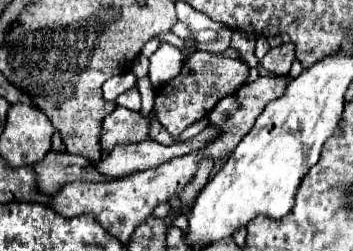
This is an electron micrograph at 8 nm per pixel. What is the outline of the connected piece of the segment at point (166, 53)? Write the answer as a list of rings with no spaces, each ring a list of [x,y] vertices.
[[[162,44],[152,56],[150,56],[150,82],[154,88],[162,86],[164,82],[174,80],[184,64],[182,52],[172,44]]]

